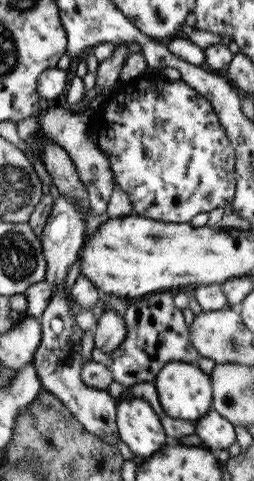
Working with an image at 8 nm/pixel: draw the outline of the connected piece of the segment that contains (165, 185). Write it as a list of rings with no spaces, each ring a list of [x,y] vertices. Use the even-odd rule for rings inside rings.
[[[161,70],[140,74],[130,81],[120,81],[115,85],[107,97],[101,97],[95,102],[94,109],[100,119],[98,128],[102,128],[104,136],[95,137],[95,145],[98,150],[105,152],[109,158],[109,167],[112,171],[112,180],[122,192],[126,193],[128,200],[133,206],[133,214],[141,217],[148,217],[165,223],[188,223],[190,218],[198,212],[210,212],[213,208],[224,208],[231,202],[234,196],[234,176],[233,176],[233,148],[225,135],[225,130],[220,127],[218,117],[212,111],[212,106],[203,96],[200,96],[193,88],[190,88],[184,81],[166,79]]]

